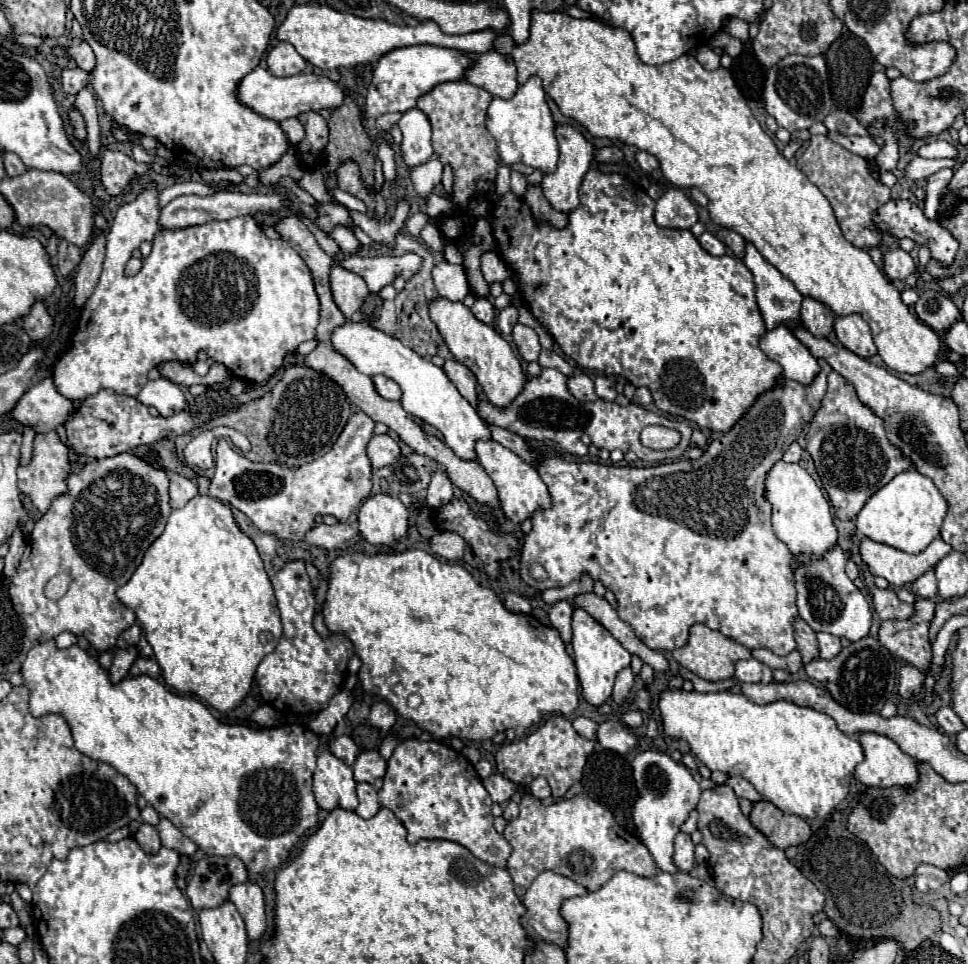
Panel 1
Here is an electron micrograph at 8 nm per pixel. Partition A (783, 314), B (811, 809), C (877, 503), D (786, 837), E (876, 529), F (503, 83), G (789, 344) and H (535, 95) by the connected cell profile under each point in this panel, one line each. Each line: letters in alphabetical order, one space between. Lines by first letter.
A
B
C E
D
F
G
H

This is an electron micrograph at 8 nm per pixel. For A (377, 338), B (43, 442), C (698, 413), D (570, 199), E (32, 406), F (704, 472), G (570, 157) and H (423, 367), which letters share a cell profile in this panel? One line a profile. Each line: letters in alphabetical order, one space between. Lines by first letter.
A H
B
C
D G
E
F

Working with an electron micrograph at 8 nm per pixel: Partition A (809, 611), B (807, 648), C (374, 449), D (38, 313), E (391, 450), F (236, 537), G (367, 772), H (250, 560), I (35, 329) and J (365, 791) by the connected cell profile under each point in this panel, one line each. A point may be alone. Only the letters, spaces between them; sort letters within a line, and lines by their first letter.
A
B
C E
D I
F H
G
J

